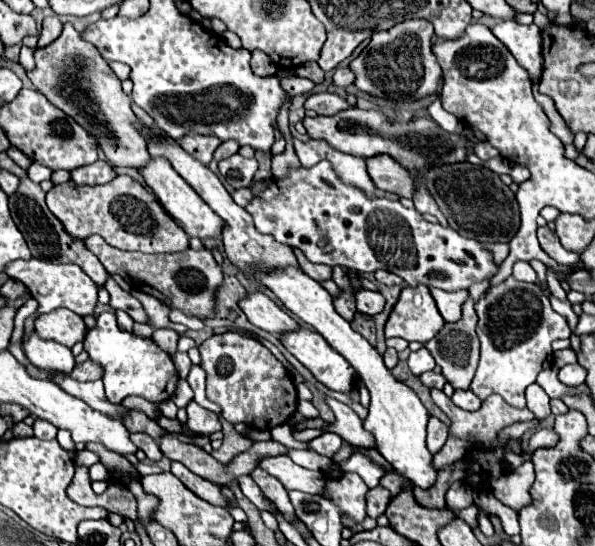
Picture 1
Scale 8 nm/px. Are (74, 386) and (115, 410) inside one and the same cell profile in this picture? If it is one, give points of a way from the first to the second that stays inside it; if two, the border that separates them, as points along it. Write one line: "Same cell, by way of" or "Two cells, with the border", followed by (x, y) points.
Same cell, by way of (102, 405)

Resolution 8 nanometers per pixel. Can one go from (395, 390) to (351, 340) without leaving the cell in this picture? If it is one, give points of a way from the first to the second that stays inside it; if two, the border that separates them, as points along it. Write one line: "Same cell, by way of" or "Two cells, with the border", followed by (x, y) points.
Same cell, by way of (367, 368)

